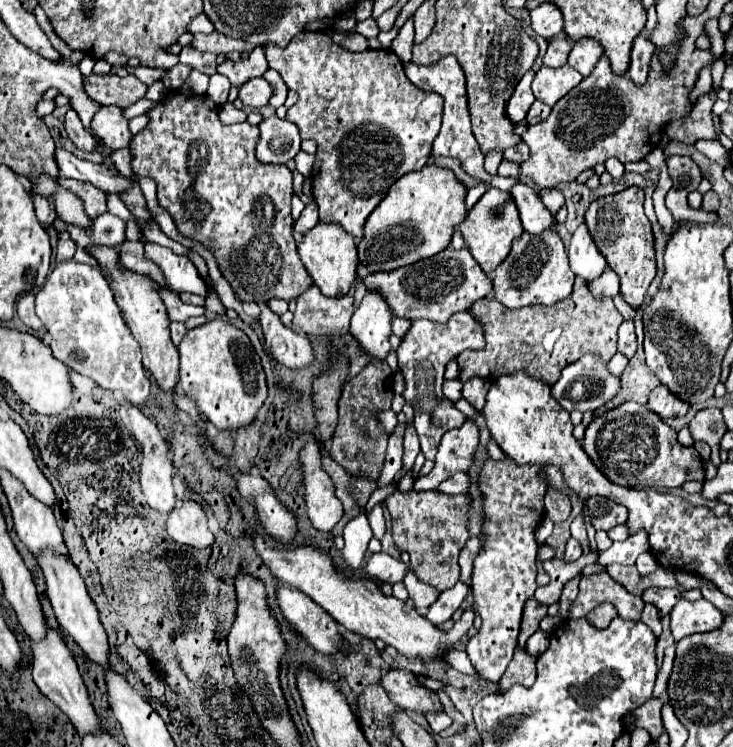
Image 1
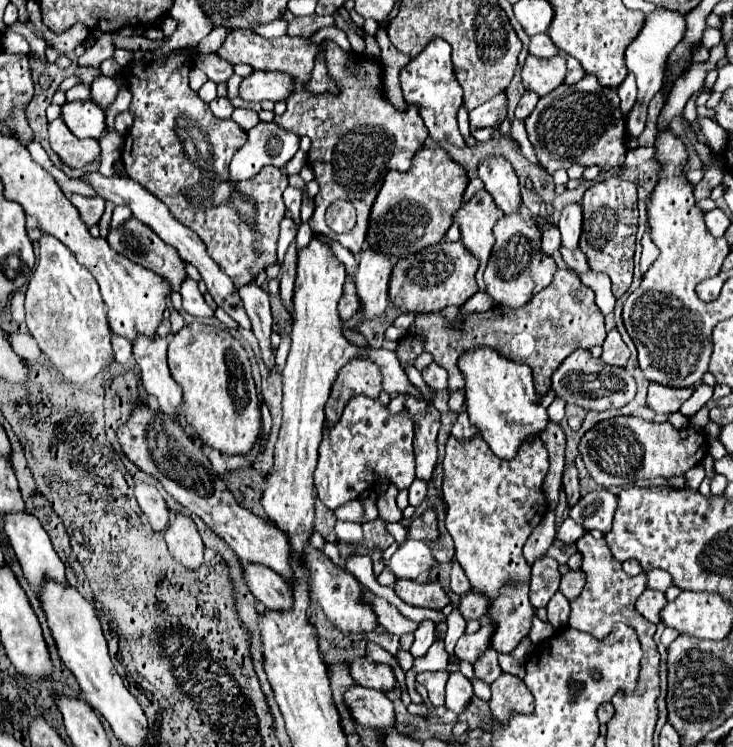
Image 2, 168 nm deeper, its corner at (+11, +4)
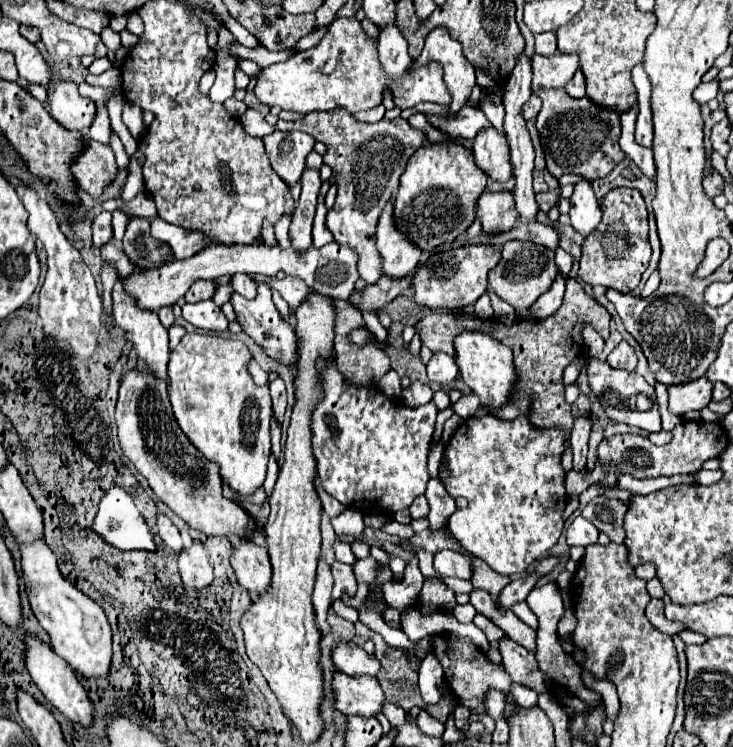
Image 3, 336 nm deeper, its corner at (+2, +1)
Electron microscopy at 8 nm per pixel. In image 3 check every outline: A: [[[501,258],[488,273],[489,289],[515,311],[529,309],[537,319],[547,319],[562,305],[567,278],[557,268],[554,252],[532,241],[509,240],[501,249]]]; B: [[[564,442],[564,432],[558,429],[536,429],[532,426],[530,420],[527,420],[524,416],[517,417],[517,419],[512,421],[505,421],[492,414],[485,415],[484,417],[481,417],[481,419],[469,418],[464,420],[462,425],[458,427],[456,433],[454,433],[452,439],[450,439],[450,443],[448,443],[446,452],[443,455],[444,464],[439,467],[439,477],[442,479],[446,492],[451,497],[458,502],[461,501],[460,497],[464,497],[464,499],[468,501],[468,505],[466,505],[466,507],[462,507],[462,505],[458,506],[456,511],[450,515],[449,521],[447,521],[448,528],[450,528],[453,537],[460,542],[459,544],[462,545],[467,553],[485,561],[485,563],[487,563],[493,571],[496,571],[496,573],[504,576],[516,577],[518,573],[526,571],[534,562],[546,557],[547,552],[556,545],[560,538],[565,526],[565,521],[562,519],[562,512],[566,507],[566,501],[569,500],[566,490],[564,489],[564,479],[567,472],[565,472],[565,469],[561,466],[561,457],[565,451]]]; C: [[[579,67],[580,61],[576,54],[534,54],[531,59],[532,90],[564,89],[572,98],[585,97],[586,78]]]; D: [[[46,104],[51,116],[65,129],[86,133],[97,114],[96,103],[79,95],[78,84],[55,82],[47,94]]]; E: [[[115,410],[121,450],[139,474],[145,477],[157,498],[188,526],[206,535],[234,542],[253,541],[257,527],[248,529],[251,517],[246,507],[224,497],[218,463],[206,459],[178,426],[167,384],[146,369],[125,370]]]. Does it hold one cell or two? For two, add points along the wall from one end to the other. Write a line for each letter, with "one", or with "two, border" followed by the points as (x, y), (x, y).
A: two, border (558, 269), (547, 291), (529, 308)
B: one
C: two, border (579, 70), (571, 77), (565, 88)
D: one
E: one

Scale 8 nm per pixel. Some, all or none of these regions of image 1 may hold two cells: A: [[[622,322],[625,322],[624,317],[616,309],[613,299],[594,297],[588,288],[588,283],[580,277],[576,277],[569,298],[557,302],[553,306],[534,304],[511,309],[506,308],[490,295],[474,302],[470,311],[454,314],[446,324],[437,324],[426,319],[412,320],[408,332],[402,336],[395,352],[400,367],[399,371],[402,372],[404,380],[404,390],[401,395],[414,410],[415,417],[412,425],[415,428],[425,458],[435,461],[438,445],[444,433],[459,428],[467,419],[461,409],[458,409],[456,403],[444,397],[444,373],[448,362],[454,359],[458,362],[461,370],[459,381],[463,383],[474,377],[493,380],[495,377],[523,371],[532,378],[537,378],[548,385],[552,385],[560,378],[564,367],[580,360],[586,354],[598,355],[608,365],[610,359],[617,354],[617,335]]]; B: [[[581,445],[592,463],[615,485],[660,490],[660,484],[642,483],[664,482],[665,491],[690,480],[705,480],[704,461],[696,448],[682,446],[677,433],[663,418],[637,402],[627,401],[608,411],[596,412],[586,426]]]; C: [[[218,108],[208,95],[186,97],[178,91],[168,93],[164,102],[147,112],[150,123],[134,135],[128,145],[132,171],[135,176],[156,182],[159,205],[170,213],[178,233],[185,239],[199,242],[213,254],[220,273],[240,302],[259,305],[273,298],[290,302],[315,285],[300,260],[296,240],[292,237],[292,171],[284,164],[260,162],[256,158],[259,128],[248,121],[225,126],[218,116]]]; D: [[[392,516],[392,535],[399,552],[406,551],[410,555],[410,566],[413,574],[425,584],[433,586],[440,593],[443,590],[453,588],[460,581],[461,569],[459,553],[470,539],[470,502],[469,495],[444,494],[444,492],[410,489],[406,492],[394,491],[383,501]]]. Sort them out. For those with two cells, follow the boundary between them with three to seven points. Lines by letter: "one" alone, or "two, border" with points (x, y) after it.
A: two, border (470, 311), (470, 314), (482, 329), (484, 345), (479, 349), (466, 349), (454, 358)
B: one
C: one
D: one

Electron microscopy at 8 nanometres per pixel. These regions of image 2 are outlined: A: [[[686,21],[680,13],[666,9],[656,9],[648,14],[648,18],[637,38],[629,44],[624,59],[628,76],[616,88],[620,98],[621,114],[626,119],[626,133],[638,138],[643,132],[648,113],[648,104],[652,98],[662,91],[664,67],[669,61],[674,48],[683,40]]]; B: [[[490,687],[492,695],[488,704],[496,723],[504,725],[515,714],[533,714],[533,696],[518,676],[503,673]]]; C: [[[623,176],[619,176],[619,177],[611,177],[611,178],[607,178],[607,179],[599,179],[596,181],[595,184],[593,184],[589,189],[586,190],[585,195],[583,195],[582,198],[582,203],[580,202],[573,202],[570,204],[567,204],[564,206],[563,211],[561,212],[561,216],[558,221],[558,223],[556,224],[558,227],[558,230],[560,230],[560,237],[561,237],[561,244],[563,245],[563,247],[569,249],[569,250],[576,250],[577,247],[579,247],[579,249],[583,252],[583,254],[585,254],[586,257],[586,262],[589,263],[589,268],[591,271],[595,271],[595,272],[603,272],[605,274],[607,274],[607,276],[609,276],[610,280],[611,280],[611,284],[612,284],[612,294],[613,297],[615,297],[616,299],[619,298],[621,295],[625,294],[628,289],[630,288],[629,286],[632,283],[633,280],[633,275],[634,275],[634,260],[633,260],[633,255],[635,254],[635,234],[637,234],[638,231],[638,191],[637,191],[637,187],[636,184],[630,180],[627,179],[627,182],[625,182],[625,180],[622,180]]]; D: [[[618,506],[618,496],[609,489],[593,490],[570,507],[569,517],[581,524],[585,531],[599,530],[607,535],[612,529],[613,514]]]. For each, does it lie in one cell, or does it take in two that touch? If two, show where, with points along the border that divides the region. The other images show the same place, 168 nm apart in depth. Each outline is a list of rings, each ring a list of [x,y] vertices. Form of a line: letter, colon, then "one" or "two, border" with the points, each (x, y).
A: two, border (628, 73), (630, 72), (633, 75), (636, 86), (636, 98), (628, 112), (627, 118)
B: one
C: two, border (582, 203), (583, 217), (578, 246)
D: one

